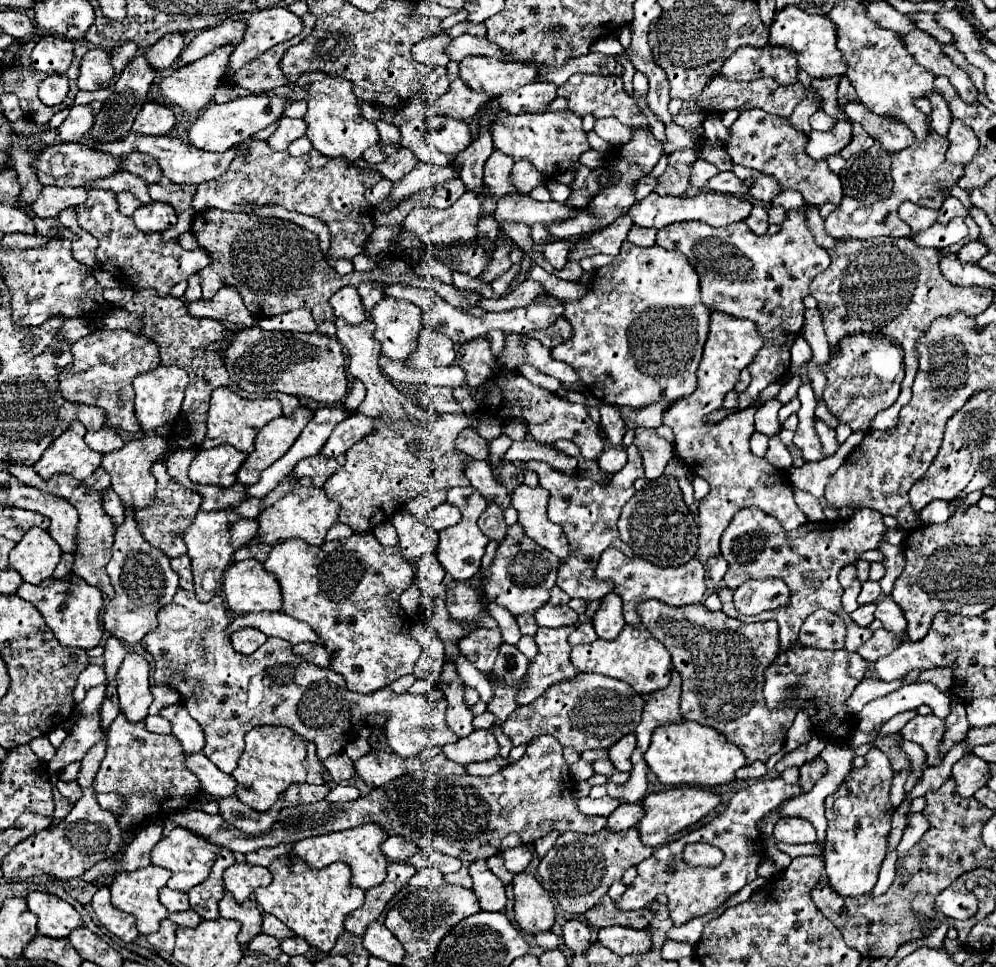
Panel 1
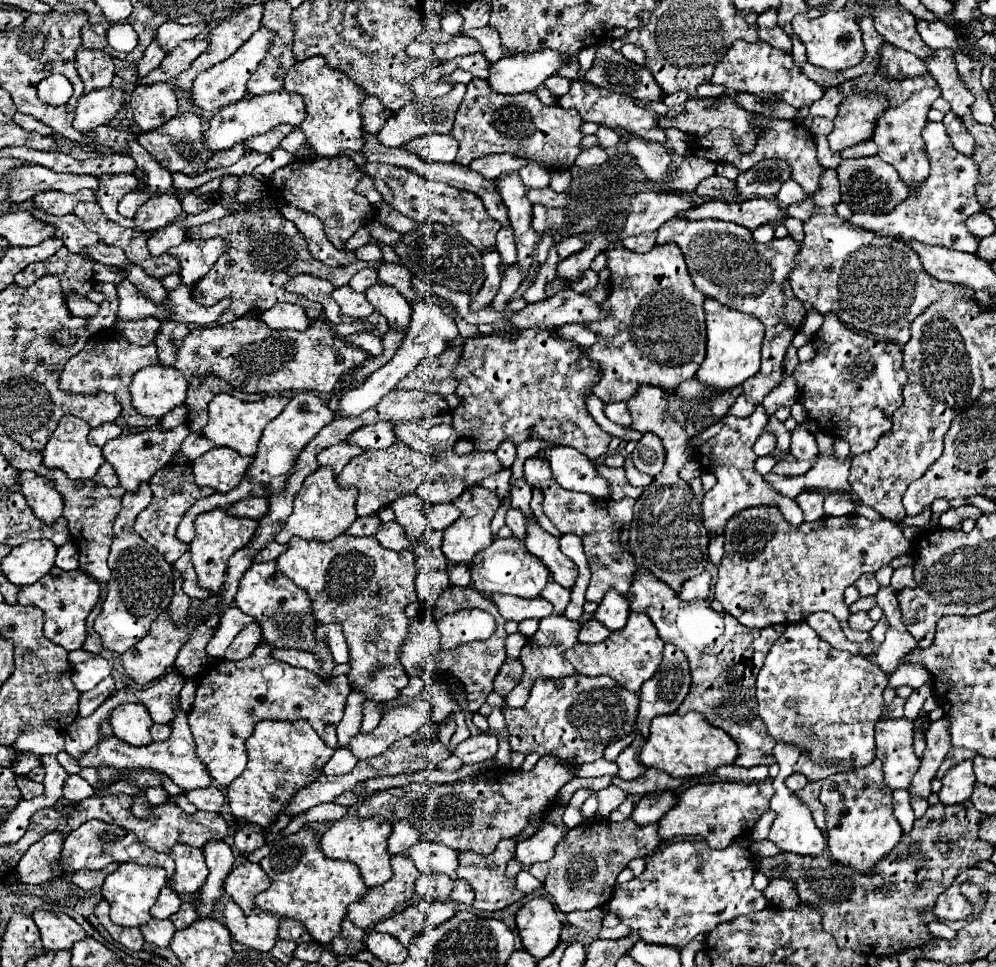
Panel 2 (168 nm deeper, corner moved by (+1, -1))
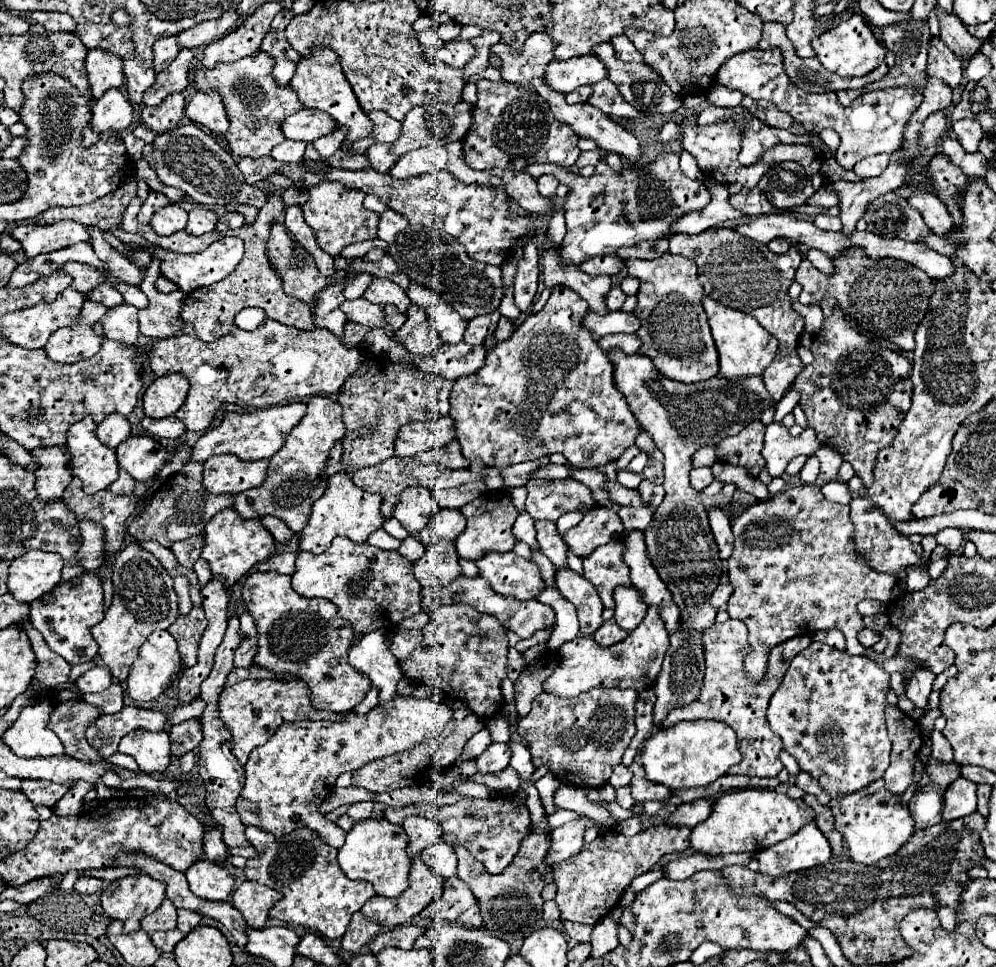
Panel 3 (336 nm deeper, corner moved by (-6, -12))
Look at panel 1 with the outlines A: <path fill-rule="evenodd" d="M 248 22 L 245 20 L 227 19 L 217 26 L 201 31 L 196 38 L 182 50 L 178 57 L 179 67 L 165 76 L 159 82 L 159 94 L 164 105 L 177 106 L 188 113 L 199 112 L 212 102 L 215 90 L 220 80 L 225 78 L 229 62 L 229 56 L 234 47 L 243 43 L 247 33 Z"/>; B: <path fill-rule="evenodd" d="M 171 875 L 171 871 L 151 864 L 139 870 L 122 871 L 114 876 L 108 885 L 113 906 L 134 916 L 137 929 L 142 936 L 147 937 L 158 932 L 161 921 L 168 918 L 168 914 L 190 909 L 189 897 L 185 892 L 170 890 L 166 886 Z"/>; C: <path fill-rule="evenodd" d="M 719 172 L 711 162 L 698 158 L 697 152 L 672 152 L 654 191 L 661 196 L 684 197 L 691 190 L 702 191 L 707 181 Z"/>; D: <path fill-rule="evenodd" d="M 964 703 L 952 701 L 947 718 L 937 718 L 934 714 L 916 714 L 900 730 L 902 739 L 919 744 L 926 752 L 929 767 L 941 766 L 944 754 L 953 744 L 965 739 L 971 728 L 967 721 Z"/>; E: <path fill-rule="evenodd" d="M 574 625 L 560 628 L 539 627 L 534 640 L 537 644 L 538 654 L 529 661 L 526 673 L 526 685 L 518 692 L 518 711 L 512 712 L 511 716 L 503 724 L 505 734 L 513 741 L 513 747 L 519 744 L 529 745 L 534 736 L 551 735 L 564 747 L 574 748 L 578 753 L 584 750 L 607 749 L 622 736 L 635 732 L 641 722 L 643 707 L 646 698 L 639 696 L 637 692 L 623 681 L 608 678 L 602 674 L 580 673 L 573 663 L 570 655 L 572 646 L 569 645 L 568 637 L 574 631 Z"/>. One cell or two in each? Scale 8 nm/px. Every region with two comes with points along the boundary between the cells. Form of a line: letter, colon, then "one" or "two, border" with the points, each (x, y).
A: two, border (233, 47), (217, 47), (201, 57), (179, 66)
B: two, border (165, 884), (158, 892), (158, 899), (169, 913)
C: two, border (698, 158), (690, 165), (689, 178), (691, 189)
D: two, border (944, 719), (944, 736), (939, 747), (939, 751), (943, 755)
E: two, border (580, 673), (553, 683), (531, 703), (520, 705)

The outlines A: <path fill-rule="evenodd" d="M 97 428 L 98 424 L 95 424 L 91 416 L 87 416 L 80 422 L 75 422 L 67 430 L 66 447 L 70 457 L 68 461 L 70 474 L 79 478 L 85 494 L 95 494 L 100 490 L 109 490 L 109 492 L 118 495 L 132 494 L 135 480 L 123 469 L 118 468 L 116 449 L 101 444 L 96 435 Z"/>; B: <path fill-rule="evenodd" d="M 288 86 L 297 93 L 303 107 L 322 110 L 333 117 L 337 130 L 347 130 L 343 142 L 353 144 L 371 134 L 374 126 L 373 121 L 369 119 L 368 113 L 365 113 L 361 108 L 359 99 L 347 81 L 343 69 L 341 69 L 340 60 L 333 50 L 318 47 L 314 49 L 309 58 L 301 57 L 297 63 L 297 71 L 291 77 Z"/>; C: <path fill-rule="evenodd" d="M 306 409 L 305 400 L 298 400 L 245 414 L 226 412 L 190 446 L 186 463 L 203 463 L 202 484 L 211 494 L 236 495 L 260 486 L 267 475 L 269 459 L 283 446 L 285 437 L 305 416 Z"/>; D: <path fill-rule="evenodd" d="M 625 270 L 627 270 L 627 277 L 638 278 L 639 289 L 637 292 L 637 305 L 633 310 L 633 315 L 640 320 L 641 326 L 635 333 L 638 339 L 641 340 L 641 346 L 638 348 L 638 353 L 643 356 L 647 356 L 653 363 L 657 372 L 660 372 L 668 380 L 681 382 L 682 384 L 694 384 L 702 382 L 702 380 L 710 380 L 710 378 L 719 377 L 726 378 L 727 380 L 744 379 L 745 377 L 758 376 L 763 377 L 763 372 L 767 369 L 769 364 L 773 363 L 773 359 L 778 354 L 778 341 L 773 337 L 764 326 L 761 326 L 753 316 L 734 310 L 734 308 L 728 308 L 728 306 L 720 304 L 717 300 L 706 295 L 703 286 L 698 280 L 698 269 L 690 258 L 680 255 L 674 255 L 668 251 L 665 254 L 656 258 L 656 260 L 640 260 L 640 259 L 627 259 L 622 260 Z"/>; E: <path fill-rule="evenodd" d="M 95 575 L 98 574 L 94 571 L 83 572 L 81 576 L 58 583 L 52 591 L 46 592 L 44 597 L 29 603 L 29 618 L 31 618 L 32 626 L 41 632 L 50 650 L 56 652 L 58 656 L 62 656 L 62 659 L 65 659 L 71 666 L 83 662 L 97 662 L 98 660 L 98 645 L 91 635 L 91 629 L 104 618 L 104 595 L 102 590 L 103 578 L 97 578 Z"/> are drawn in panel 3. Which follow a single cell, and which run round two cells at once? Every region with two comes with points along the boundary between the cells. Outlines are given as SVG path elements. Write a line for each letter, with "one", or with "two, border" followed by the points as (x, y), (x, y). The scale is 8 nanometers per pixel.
A: two, border (120, 469), (117, 472), (116, 478), (106, 489)
B: one
C: two, border (268, 459), (246, 461), (232, 453), (222, 453), (212, 455), (204, 463)
D: two, border (706, 295), (701, 302), (717, 353), (718, 369), (716, 376)
E: one

